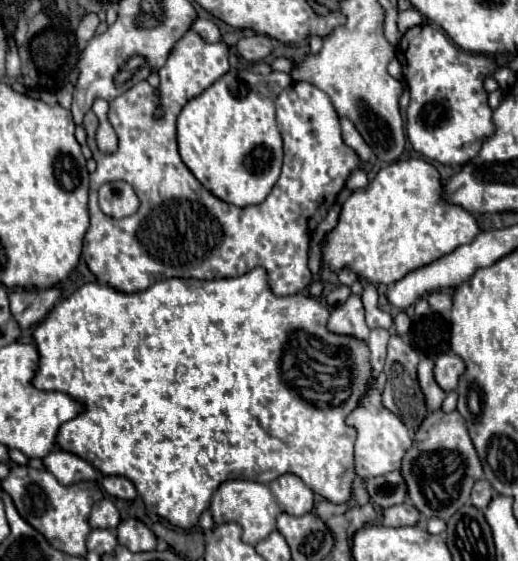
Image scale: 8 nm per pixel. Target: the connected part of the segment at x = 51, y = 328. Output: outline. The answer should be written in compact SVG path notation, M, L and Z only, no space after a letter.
M255 267L253 271L241 277L227 277L213 281L199 281L199 279L157 281L149 289L131 295L115 291L109 285L87 283L79 287L73 295L63 299L59 305L55 305L53 311L47 315L47 319L35 327L33 337L41 359L33 385L37 389L67 393L71 397L77 397L85 405L85 411L79 417L61 425L57 435L59 447L89 461L103 475L127 477L135 485L137 493L143 497L147 509L165 517L171 525L183 529L197 525L199 515L209 507L213 491L219 487L219 483L227 479L249 479L259 483L271 483L279 475L293 473L301 477L311 491L329 499L331 503L347 503L355 479L353 445L357 431L355 427L349 427L345 419L349 417L351 411L359 407L359 401L363 399L365 391L369 391L369 387L373 385L373 369L369 361L367 343L353 335L331 333L327 329L327 319L329 319L329 307L327 305L323 307L323 303L313 297L307 295L277 297L269 289L269 281L263 267Z

